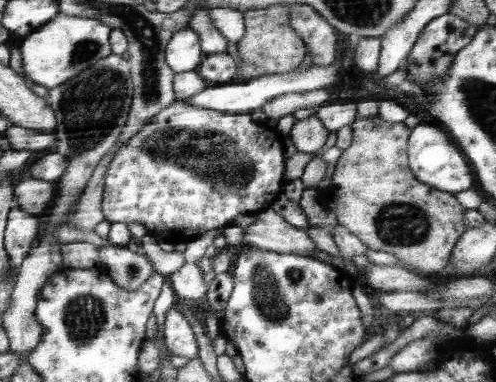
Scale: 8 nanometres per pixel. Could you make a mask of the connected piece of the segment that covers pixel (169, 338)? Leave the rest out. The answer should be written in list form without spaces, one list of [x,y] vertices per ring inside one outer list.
[[[175,302],[165,310],[162,338],[172,355],[197,358],[198,349],[191,326],[177,310]]]

